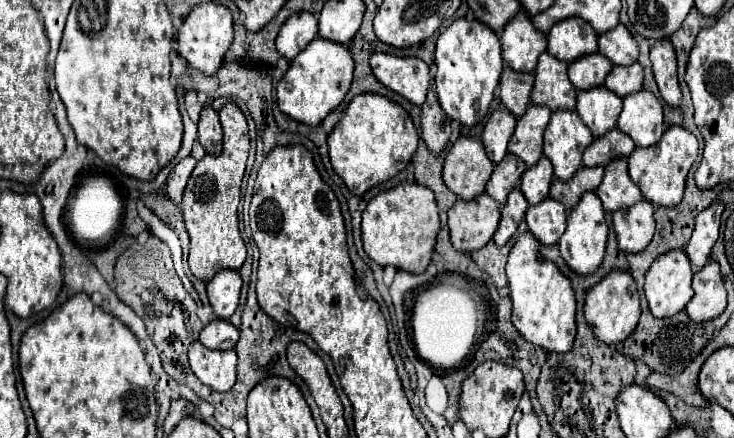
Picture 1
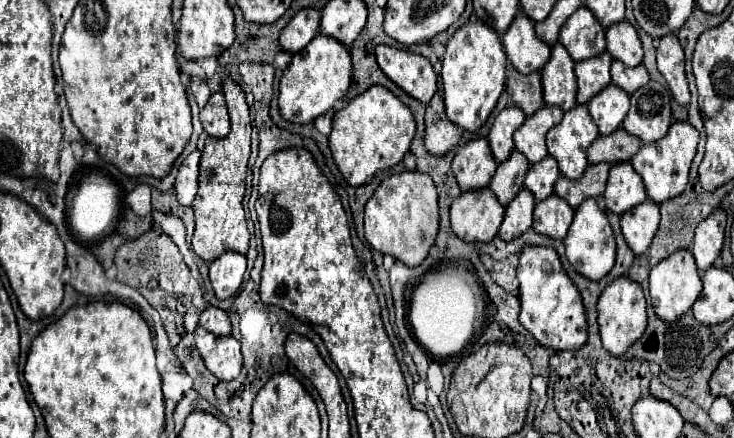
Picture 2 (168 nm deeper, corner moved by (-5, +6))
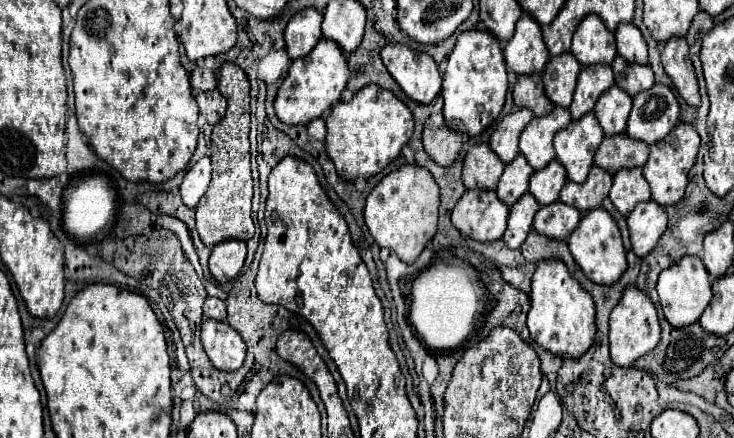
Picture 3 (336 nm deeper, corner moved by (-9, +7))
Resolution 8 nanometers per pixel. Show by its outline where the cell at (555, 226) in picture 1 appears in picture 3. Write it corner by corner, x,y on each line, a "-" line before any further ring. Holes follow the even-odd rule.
555,201
551,205
543,205
535,219
533,219
533,229
539,233
539,235
545,235
545,237
551,237
551,239
567,239
573,229
579,225
579,219
581,219
581,213
563,203
563,201

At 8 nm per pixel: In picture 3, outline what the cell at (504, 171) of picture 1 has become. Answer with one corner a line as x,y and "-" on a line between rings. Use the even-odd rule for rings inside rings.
517,155
513,163
505,165
505,171
501,175
501,181
497,185
497,197
505,203
505,205
513,205
523,193
527,193
529,187
529,177
531,177
533,169
527,163
527,159
523,155

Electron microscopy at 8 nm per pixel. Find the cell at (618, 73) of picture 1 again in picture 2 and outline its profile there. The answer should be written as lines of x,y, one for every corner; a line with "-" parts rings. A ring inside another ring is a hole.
613,60
613,64
611,64
611,82
621,86
625,92
633,94
637,88
641,88
649,82
649,74
647,74
643,64
629,68
623,62

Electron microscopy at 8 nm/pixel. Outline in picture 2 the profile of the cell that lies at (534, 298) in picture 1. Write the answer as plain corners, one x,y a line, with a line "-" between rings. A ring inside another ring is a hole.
523,246
519,258
519,300
521,314
519,322
533,334
533,338
555,352
577,350
587,340
587,320
583,302
577,286
567,278
561,260
553,248
545,246

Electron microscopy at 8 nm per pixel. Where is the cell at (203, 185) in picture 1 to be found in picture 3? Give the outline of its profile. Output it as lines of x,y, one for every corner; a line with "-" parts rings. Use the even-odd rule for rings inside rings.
223,63
219,75
219,91
227,99
227,115
213,127
211,133
211,161
213,177
211,185
195,207
197,233
209,247
225,239
247,241
255,235
251,217
253,181
249,169
249,79
235,63

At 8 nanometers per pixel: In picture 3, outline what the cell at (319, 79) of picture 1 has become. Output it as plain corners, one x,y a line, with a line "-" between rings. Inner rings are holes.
319,39
315,49
307,57
299,57
291,63
285,81
275,97
275,115
287,125
307,125
309,121
323,117
341,99
341,91
349,81
349,67
343,51
329,39

